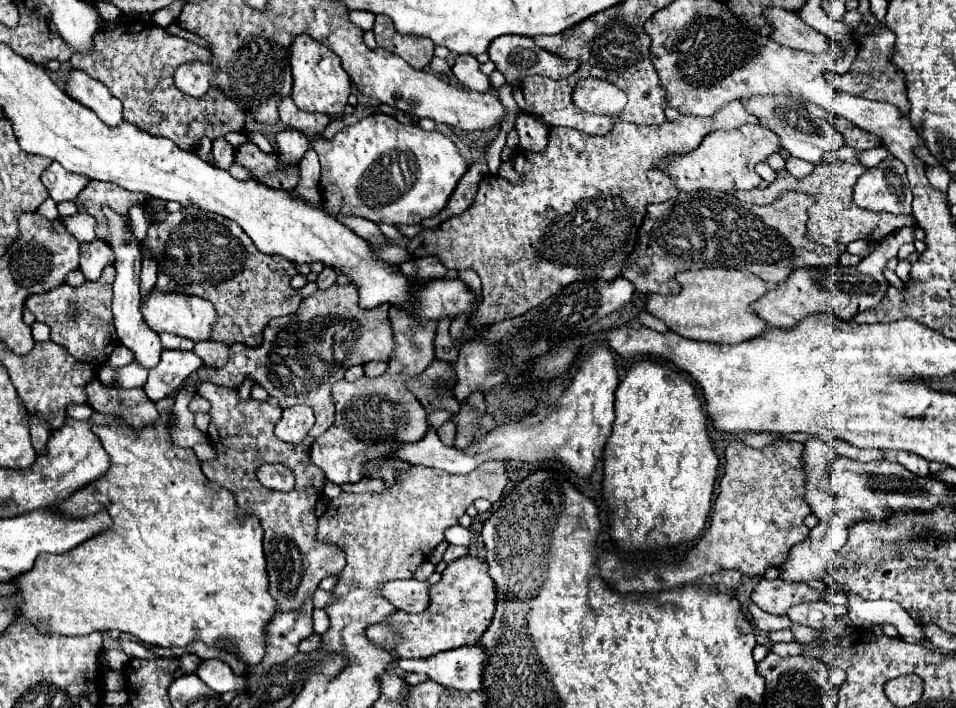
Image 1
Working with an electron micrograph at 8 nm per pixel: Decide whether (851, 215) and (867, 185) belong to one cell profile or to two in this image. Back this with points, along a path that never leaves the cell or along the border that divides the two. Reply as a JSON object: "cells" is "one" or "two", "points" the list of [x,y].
{"cells":"two","points":[[867,168],[857,180],[853,190],[855,206],[871,212],[888,212],[894,215],[905,216],[912,215]]}

